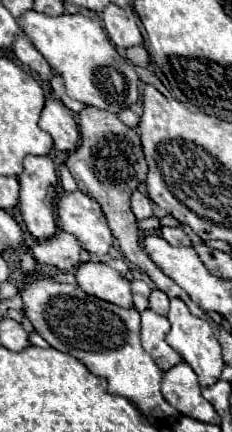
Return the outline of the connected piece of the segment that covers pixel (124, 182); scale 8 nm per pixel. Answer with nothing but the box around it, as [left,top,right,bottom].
[66,106,210,322]

